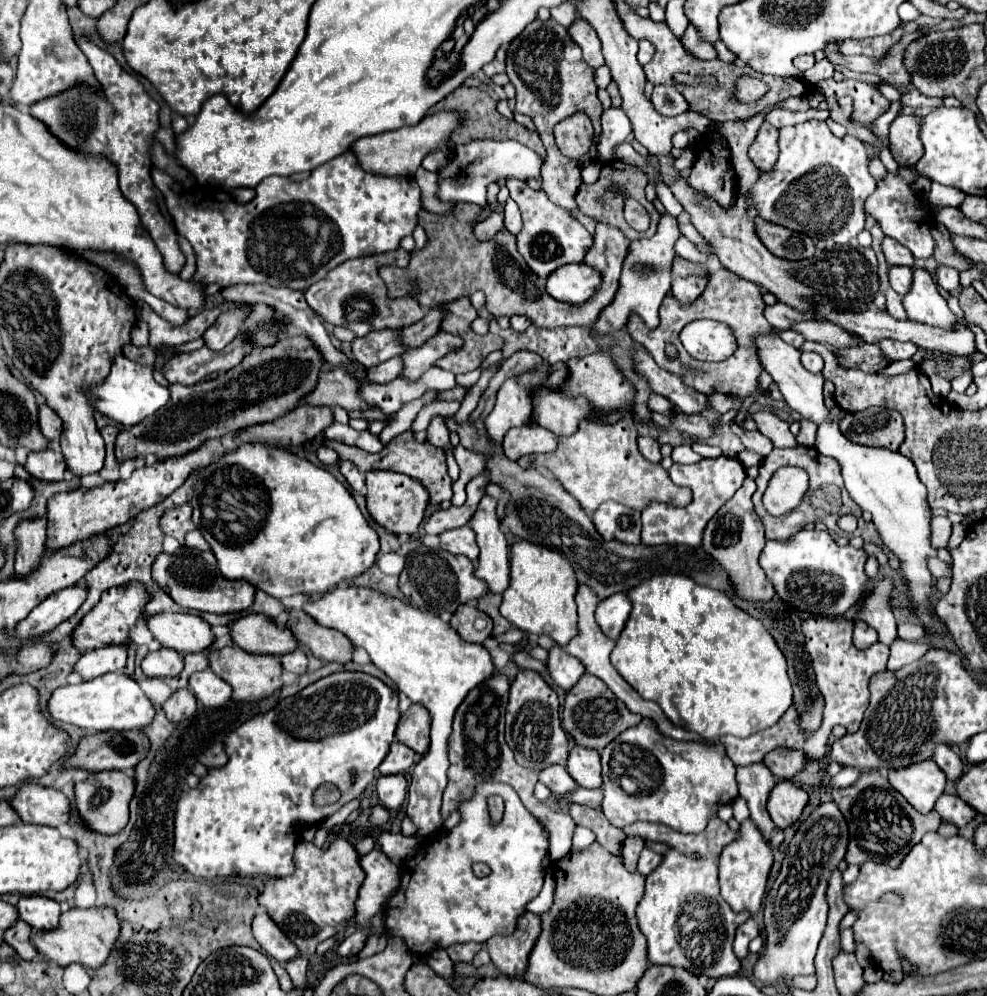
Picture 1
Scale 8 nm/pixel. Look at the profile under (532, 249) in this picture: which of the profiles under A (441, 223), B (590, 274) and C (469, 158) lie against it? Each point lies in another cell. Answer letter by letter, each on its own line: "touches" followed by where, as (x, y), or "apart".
A: touches (526, 262)
B: touches (560, 266)
C: touches (517, 178)

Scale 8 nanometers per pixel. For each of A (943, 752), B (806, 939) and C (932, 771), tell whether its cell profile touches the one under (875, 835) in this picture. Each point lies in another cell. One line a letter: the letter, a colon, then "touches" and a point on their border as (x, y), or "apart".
A: apart
B: touches (846, 823)
C: touches (904, 797)

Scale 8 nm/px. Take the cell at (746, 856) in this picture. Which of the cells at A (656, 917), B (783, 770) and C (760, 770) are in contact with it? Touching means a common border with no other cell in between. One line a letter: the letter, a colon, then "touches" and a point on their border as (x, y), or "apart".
A: touches (719, 857)
B: apart
C: touches (758, 831)

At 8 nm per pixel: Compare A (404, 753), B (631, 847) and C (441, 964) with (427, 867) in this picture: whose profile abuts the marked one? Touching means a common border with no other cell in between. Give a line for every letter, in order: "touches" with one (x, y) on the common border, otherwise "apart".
A: apart
B: apart
C: touches (434, 950)

